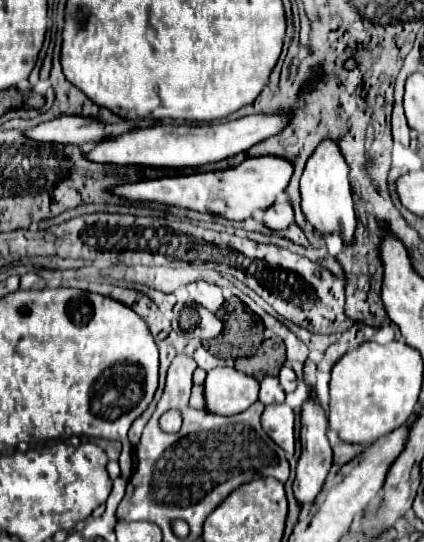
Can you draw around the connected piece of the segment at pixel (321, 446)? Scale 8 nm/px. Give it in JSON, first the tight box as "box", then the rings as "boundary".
{"box":[292,400,332,508],"boundary":[[[308,400],[302,406],[300,442],[302,442],[302,456],[300,456],[298,466],[296,466],[296,480],[292,484],[292,490],[294,490],[294,498],[296,498],[298,506],[304,508],[306,504],[314,502],[314,498],[322,490],[324,480],[326,480],[326,474],[328,474],[328,470],[332,466],[332,450],[330,450],[330,444],[328,444],[328,438],[326,438],[326,418],[324,418],[324,410],[314,400]]]}

